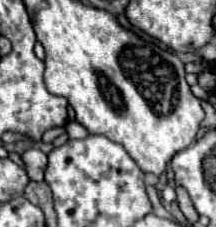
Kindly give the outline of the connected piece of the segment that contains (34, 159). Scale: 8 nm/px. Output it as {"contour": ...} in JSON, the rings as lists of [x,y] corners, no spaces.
{"contour":[[[28,148],[24,154],[22,154],[22,160],[26,164],[26,172],[28,172],[28,178],[34,180],[34,182],[42,182],[44,180],[44,166],[48,162],[46,154],[38,148]]]}

